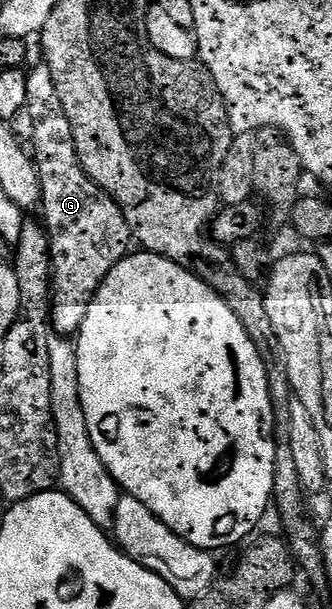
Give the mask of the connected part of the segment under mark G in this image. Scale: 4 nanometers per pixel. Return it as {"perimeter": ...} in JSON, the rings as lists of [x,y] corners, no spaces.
{"perimeter":[[[44,61],[39,62],[39,67],[29,68],[24,110],[32,115],[35,125],[28,143],[32,148],[32,158],[40,177],[42,190],[40,212],[42,211],[43,215],[41,218],[44,220],[46,234],[50,237],[50,269],[54,293],[52,327],[63,337],[74,337],[84,325],[84,317],[88,317],[88,305],[92,305],[92,301],[98,296],[100,285],[106,280],[108,273],[116,269],[118,262],[126,258],[131,250],[130,226],[128,221],[124,221],[120,205],[116,205],[116,201],[108,197],[108,193],[104,193],[100,185],[92,182],[88,173],[84,173],[72,137],[72,125],[68,125],[68,113],[64,113],[64,105],[60,105],[60,93],[56,93],[50,66]]]}

